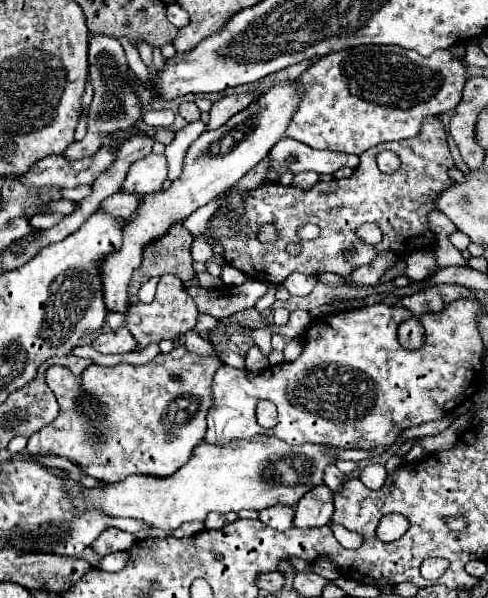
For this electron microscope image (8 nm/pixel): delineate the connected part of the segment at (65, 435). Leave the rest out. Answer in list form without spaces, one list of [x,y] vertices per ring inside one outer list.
[[[177,340],[175,350],[169,354],[159,354],[143,366],[119,364],[113,368],[87,366],[83,372],[83,384],[77,386],[75,378],[67,368],[51,366],[47,370],[47,386],[53,390],[59,402],[59,416],[47,428],[41,428],[29,438],[29,454],[55,454],[65,456],[75,466],[79,466],[87,476],[111,474],[119,482],[129,474],[157,474],[169,476],[177,468],[189,462],[193,448],[203,440],[207,430],[207,410],[211,406],[211,378],[215,368],[221,364],[221,358],[215,356],[197,356],[185,350]]]

